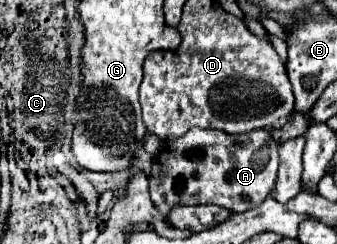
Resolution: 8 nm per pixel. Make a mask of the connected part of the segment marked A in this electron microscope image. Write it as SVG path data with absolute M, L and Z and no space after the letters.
M192 128L186 136L166 144L152 164L150 198L166 218L174 206L218 204L232 212L258 206L274 188L278 172L278 142L270 138L272 128L246 134L222 134L220 130Z

